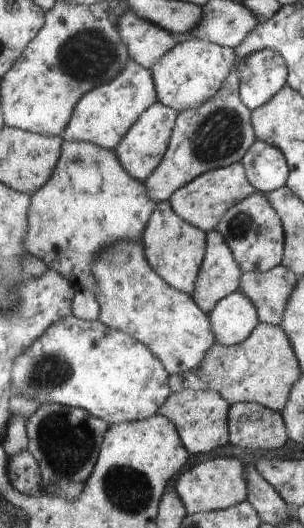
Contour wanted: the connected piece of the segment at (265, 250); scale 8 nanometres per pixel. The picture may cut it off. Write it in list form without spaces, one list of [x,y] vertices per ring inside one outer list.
[[[256,191],[251,197],[237,203],[217,225],[217,230],[228,241],[237,263],[245,273],[267,272],[284,263],[286,245],[285,227],[281,215],[269,203],[267,194]]]

